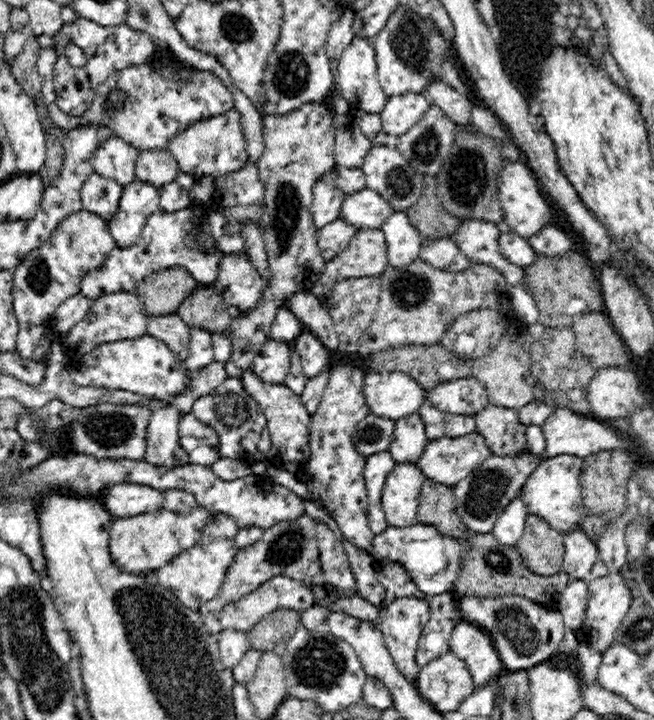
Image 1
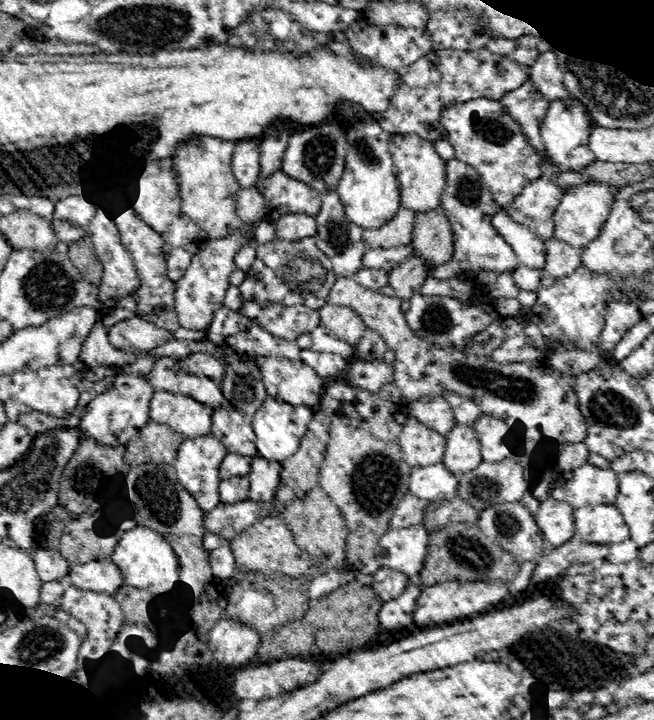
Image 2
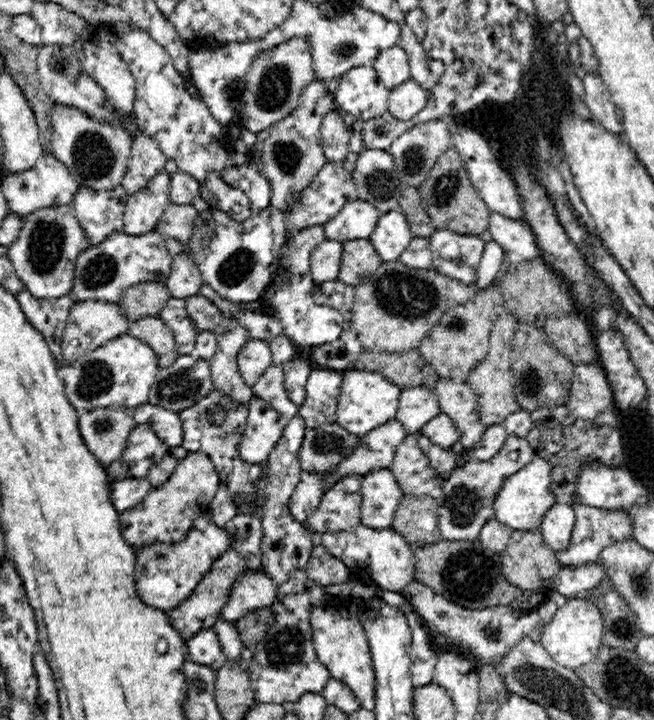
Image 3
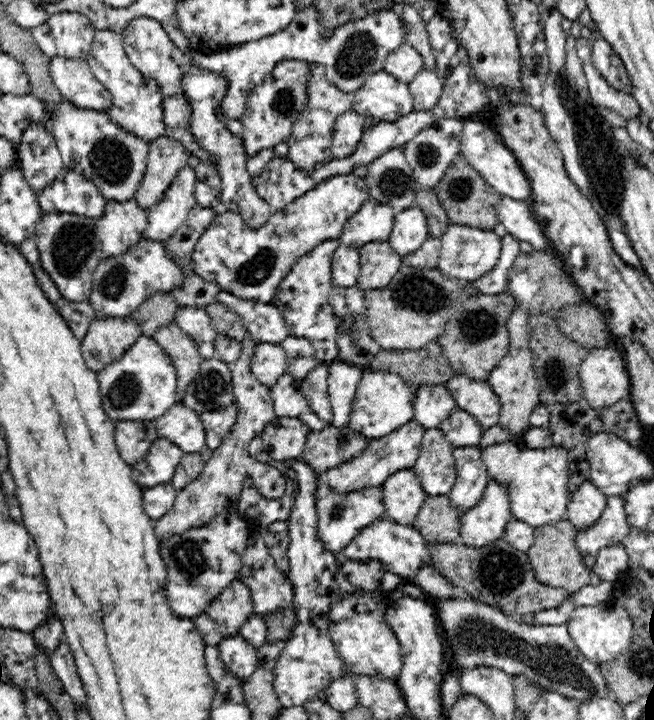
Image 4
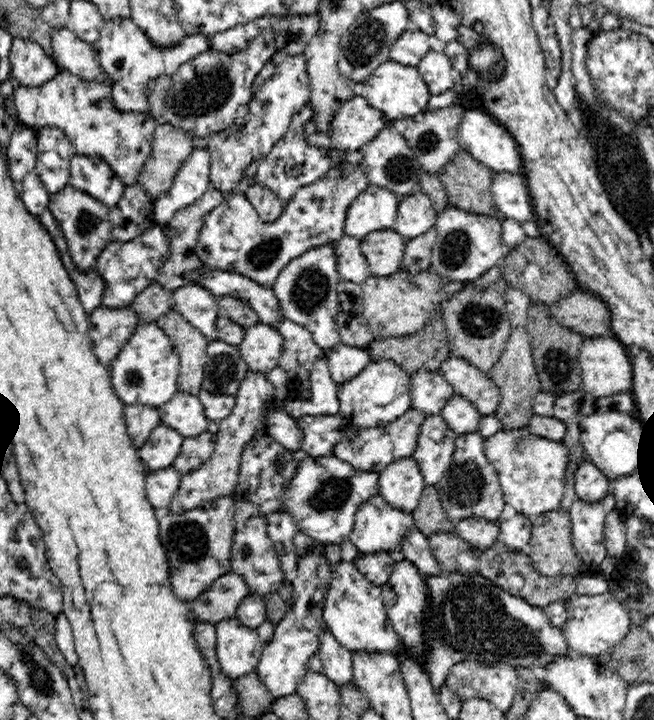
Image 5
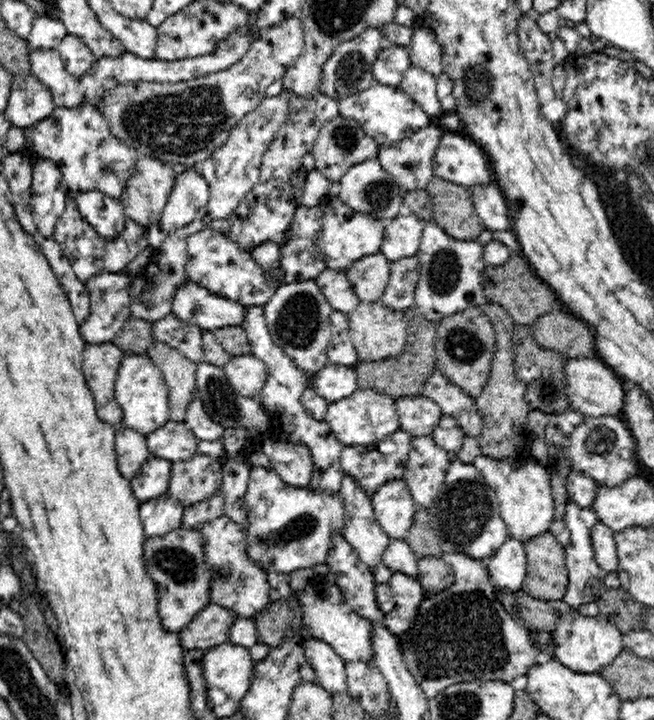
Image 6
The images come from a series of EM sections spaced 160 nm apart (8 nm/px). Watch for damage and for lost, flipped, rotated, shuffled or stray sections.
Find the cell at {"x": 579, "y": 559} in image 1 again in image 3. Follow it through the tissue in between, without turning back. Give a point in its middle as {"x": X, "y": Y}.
{"x": 557, "y": 527}

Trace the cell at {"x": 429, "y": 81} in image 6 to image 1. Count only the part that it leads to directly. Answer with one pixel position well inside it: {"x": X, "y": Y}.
{"x": 400, "y": 113}

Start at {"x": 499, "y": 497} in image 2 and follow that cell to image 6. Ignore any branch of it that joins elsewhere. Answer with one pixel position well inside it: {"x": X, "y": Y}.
{"x": 366, "y": 187}

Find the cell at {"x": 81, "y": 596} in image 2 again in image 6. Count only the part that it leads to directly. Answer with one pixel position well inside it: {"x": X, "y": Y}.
{"x": 586, "y": 583}

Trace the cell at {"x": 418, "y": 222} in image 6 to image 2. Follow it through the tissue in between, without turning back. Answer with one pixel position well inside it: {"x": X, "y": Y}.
{"x": 434, "y": 483}

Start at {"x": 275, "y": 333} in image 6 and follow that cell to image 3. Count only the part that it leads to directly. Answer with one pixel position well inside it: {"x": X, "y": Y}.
{"x": 306, "y": 323}

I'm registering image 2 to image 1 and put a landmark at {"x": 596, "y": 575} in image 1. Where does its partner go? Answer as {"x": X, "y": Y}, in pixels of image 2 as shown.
{"x": 52, "y": 582}

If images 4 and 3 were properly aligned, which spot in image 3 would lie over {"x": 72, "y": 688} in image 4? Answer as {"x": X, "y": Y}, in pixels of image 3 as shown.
{"x": 42, "y": 679}

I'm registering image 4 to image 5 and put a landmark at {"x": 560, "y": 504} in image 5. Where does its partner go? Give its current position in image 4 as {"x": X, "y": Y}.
{"x": 560, "y": 513}

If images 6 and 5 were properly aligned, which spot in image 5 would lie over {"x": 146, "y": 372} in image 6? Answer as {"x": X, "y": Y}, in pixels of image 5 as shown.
{"x": 156, "y": 343}

